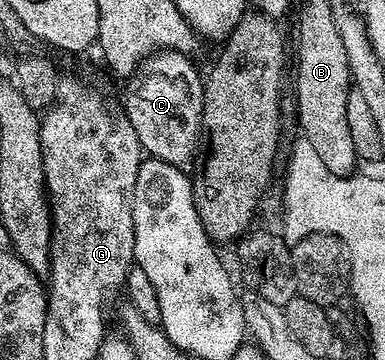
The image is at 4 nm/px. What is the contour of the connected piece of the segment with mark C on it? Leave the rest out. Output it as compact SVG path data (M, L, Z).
M155 52L145 58L137 70L129 75L126 86L126 106L124 113L126 119L132 124L136 136L140 140L143 151L149 157L159 158L180 171L187 169L190 161L193 163L194 145L200 142L200 123L202 121L202 107L204 105L204 82L185 63L187 62L176 52Z

